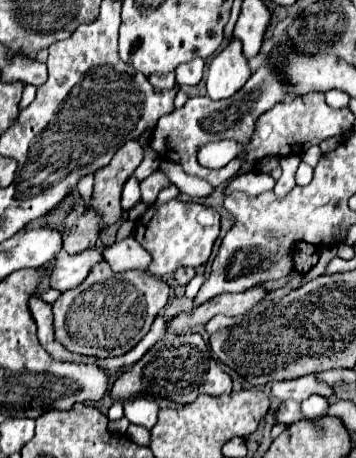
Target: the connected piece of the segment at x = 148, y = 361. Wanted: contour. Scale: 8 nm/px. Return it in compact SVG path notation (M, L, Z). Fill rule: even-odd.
M177 334L157 342L139 362L135 362L127 372L119 374L111 388L111 396L119 400L131 398L139 392L157 398L169 398L179 404L191 404L199 394L229 394L231 378L211 358L211 350L201 334Z

